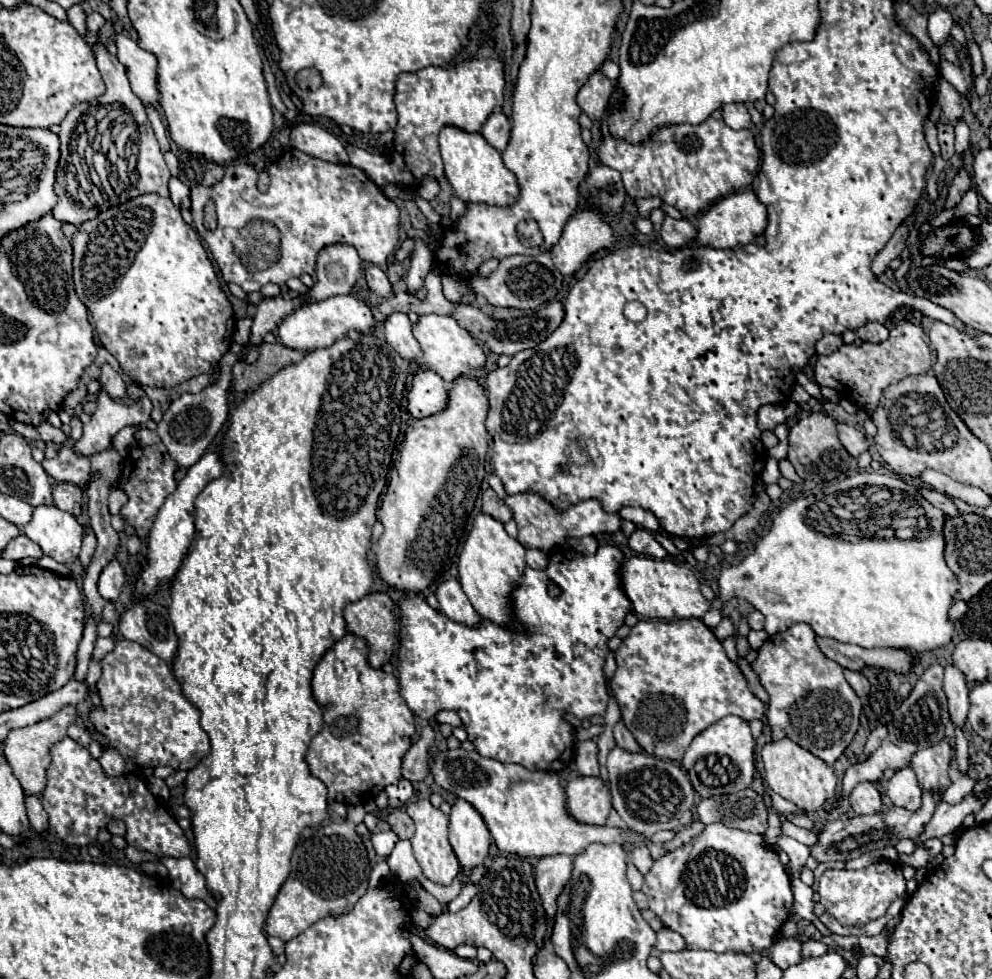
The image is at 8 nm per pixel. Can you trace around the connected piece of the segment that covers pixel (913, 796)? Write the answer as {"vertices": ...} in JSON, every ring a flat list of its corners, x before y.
{"vertices":[[909,766,897,770,889,778,887,796,891,798,893,806,901,806,905,810,919,810,921,808,921,788,917,784,915,772]]}

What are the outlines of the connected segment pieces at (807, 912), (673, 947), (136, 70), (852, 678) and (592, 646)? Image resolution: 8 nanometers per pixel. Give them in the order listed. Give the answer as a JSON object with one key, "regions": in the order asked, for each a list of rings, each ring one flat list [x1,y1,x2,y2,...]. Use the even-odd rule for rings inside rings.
{"regions":[[[793,878,791,890,793,890,793,896,795,896,795,904,791,908,791,918,795,922,811,920,811,923,816,926,823,936,831,935,832,932,813,914,813,904,815,904,813,902,813,890,809,886,805,886,799,878]],[[661,928,657,932,657,944,655,944,657,950,661,952,677,952,677,950,683,950,685,948,685,942,679,934,675,934,673,930,669,928]],[[119,34,113,36,117,46,117,60,125,66,133,92,141,98,143,104,159,104,157,92,157,60,153,54,139,48,131,38]],[[845,670,845,678,847,678,847,682,851,684,851,688,853,688,859,696,867,696,867,694,869,694,869,682,867,682,867,678,865,678,863,674]],[[601,546,595,556,583,556,583,554,579,554,571,548,559,548,559,550,551,552,549,558,551,558,551,568,547,568,547,570,525,568,523,580,515,586,515,590,509,596,511,598,511,618,513,618,513,622,509,626,497,626,495,622,489,622,485,618,481,618,479,626,465,626,461,622,453,622,451,618,447,618,439,610,431,608,421,596,405,596,397,604,399,606,399,652,397,652,399,662,397,662,397,672,399,672,399,692,401,692,403,700,407,702,407,706,423,720,433,720,433,716,441,710,457,712,461,716,463,724,465,724,469,740,475,744,475,748,481,756,487,756,487,758,493,758,493,760,499,760,499,762,521,764,529,770,561,772,573,760,573,726,567,722,565,714,573,714,579,720,589,720,591,716,603,716,605,714,605,708,607,708,607,702,609,702,609,696,605,692,605,676,603,676,603,664,605,664,605,656,609,652,607,640,615,636,619,626,623,626,625,614,631,612,631,602,621,590,619,568,621,568,621,562,623,562,623,554,615,546],[549,580,553,580,561,588,559,598,551,598,547,594,547,582]]]}

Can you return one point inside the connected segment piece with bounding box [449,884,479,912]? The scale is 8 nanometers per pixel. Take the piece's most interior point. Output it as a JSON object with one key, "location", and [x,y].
{"location":[468,893]}

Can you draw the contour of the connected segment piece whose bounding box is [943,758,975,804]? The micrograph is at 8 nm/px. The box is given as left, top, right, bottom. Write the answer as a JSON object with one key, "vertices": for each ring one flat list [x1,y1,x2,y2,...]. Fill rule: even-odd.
{"vertices":[[953,758,949,767,951,785,946,790,943,796,943,801,949,804,960,803,967,794,972,792,975,785,974,780,960,774,956,768,958,768,957,760,956,758]]}

